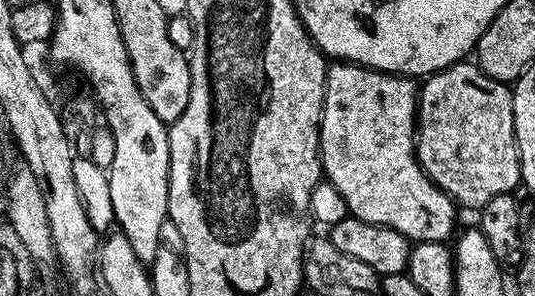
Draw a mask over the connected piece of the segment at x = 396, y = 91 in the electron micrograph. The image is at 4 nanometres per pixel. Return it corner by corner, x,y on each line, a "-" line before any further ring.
333,60
326,71
324,110
320,116
320,168
326,180
338,189
351,216
366,223
390,227
409,242
449,240
455,234
458,206
442,192
416,158
416,111
418,85
413,78
397,77
367,69
352,61

